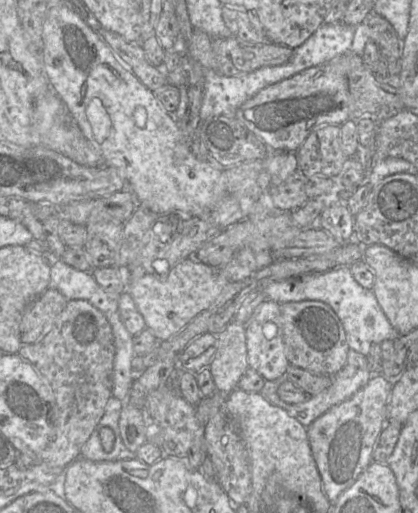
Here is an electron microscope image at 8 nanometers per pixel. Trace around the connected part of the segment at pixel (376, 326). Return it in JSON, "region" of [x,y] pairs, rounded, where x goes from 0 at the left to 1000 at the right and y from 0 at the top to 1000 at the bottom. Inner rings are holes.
{"region":[[[818,519],[770,532],[737,532],[656,548],[624,565],[636,583],[665,593],[732,585],[780,591],[816,626],[833,676],[871,694],[880,690],[888,673],[911,671],[919,663],[945,665],[957,657],[914,606],[890,563],[868,561],[842,538],[837,520]]]}

